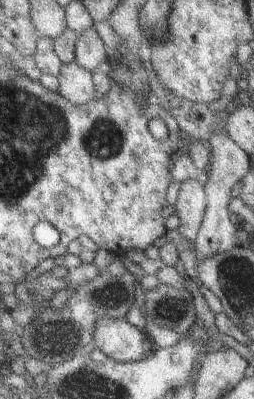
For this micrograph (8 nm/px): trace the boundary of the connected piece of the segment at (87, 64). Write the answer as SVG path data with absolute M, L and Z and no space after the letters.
M95 28L81 32L76 51L76 63L90 72L103 69L104 63L109 60L110 51L105 40L99 36Z

